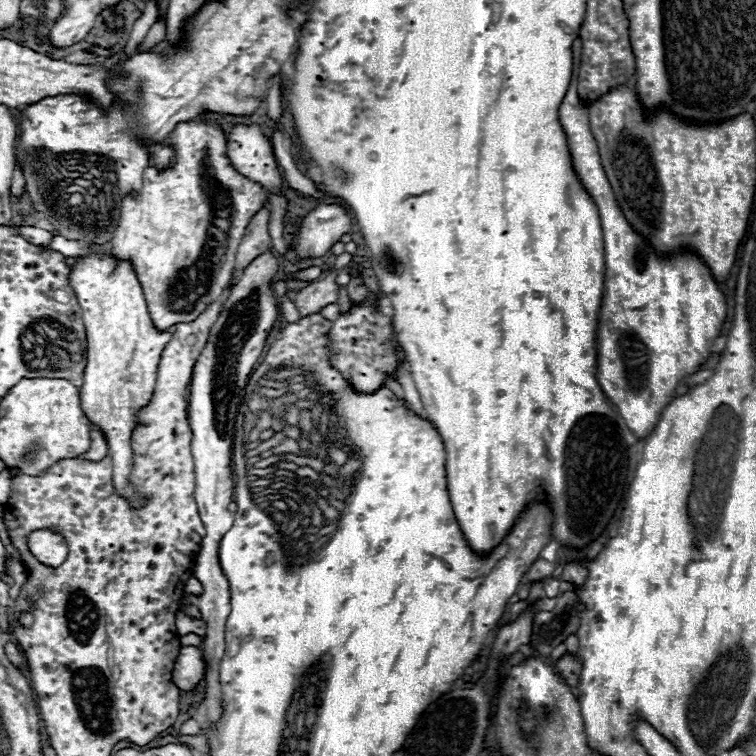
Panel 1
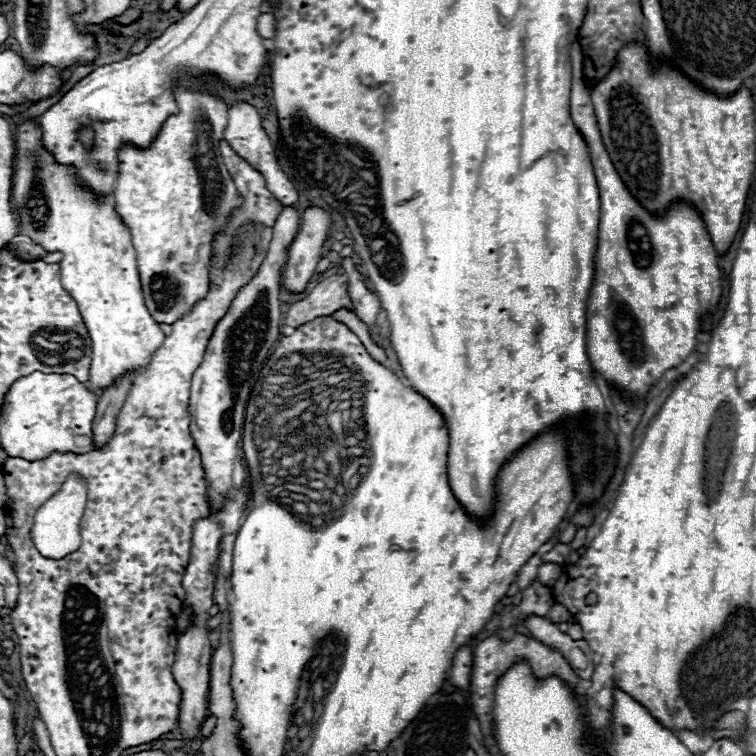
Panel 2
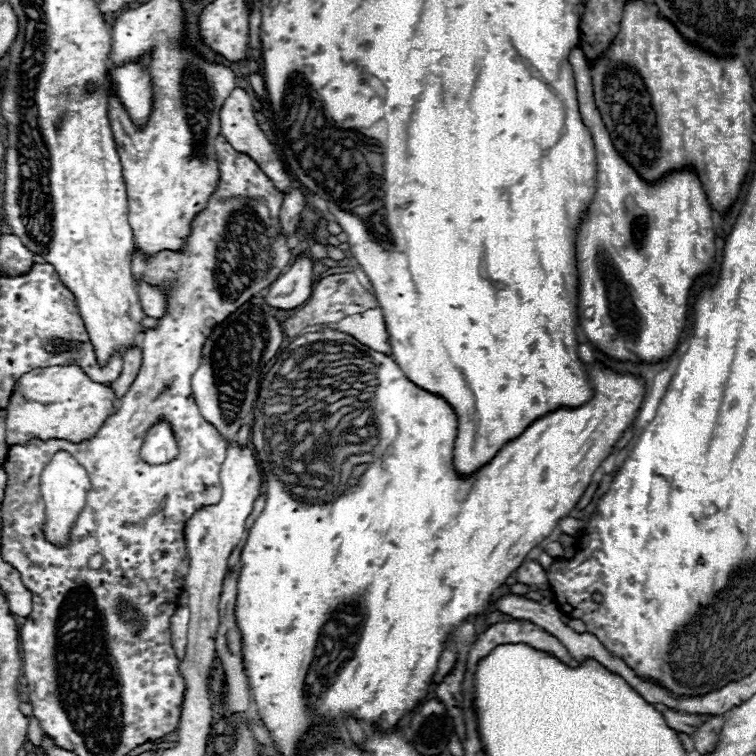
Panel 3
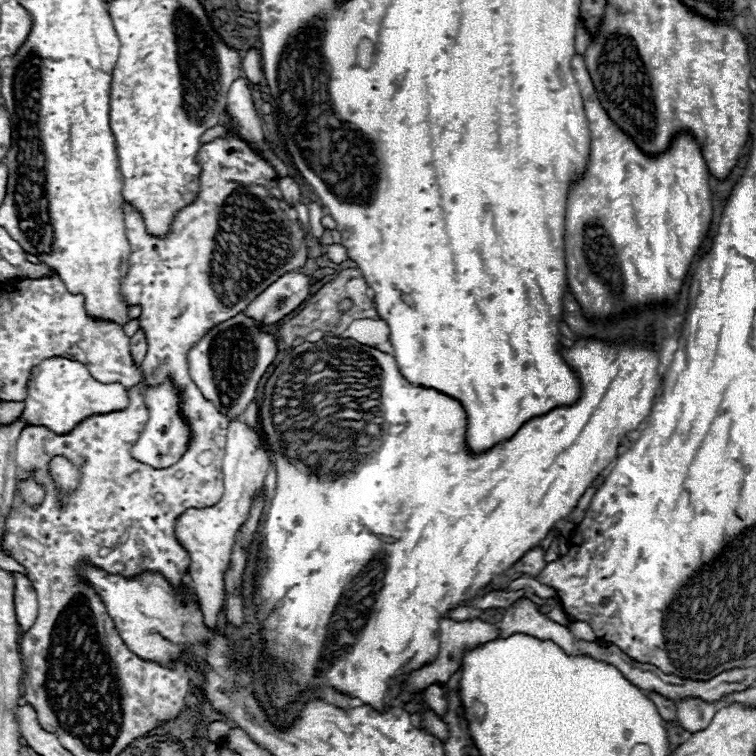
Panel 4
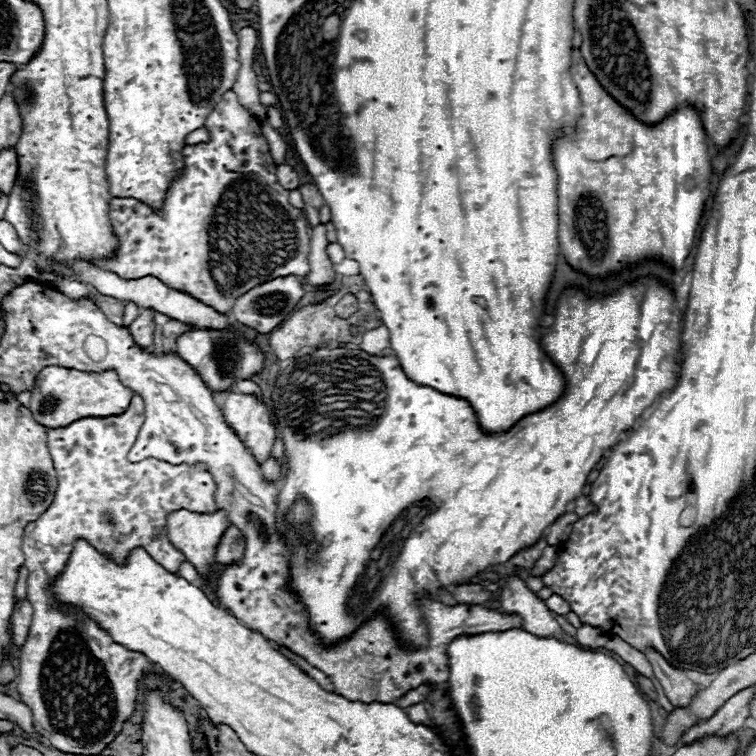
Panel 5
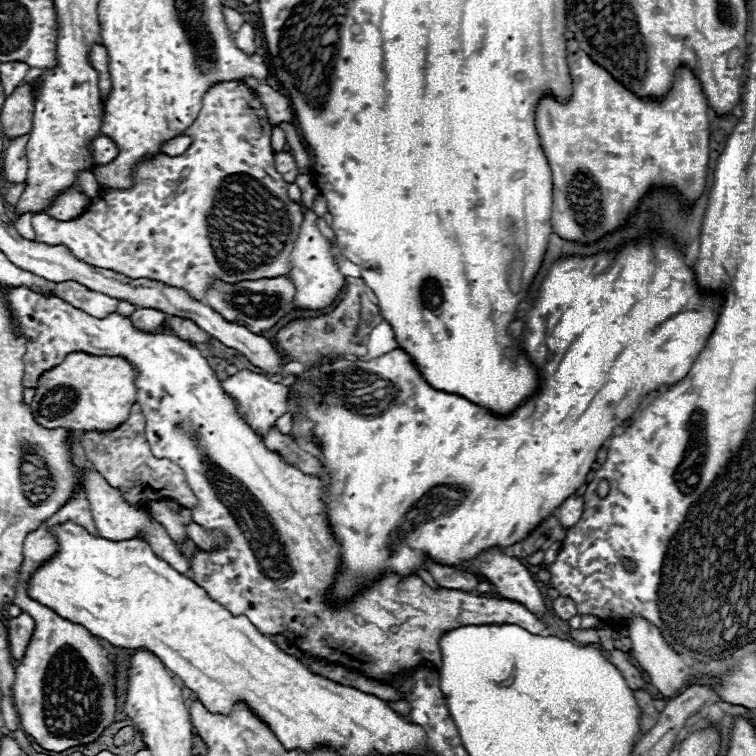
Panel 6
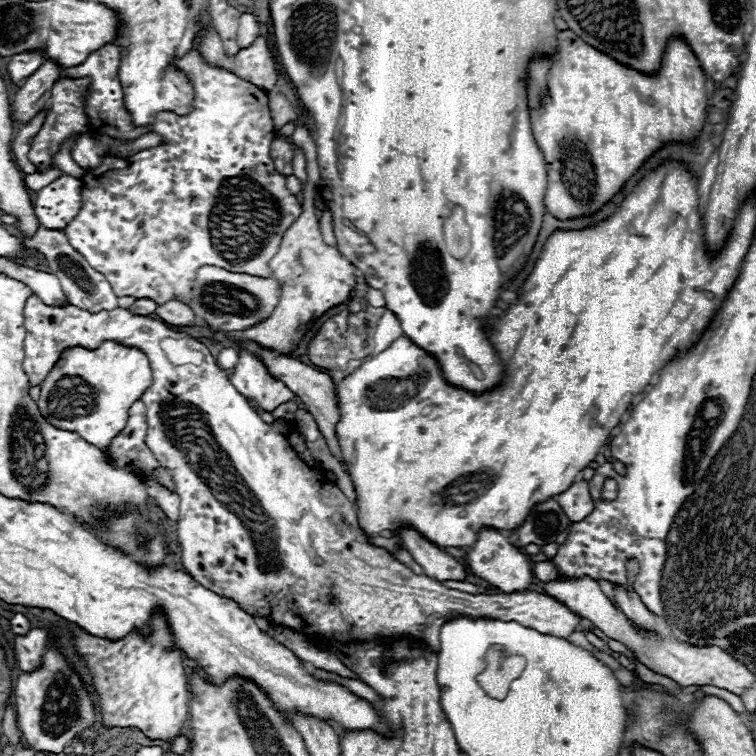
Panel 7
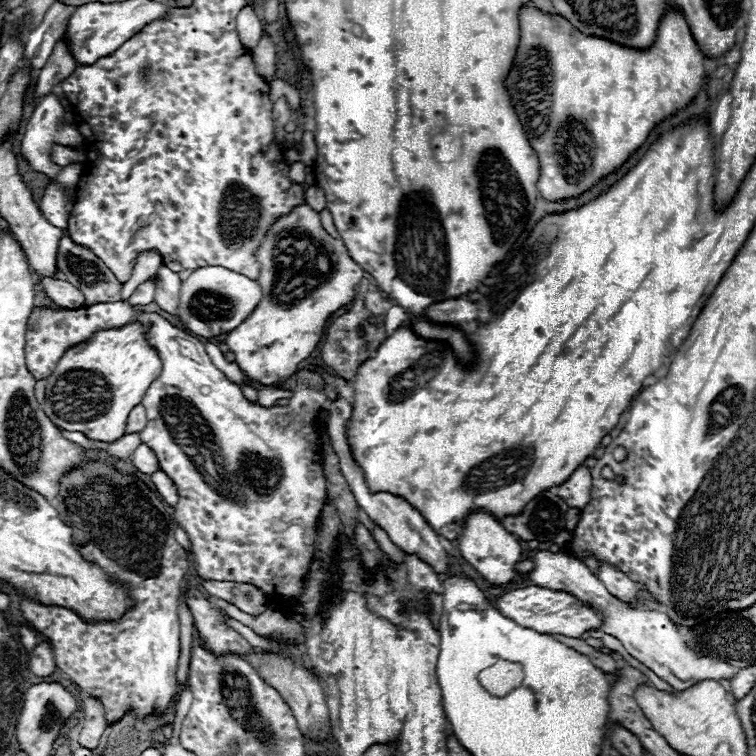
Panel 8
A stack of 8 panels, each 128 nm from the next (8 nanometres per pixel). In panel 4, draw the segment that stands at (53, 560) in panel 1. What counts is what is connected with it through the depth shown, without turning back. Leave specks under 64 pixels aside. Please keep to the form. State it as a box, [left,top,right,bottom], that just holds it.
[50,456,80,492]

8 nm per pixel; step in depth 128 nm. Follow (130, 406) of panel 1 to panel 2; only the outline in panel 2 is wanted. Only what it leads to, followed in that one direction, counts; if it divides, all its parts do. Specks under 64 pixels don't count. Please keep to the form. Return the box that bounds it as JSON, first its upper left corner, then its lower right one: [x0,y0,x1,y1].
[12,118,164,388]

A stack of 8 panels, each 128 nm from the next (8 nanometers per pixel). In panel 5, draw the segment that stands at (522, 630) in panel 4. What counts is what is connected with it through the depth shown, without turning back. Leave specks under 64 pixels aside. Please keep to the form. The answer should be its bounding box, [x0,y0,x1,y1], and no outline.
[500,574,564,638]

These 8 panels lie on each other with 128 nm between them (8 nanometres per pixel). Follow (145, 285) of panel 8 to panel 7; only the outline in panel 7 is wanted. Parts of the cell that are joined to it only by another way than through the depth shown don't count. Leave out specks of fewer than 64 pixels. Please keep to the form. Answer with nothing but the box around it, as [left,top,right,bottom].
[130,298,156,316]

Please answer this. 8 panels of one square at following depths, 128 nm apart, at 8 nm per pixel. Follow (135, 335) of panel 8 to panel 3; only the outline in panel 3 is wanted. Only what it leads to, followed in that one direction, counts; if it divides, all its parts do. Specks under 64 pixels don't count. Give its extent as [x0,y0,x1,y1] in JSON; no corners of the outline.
[6,366,114,444]

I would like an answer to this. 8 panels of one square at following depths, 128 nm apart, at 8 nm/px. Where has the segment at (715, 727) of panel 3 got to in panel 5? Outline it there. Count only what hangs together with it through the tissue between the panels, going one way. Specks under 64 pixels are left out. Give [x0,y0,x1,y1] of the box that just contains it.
[644,648,700,706]

